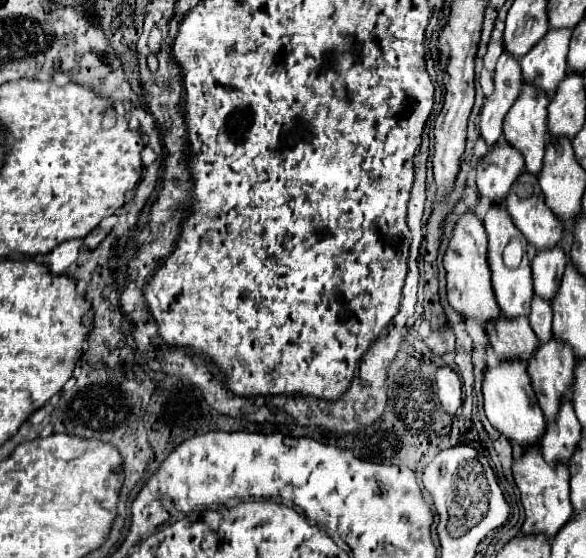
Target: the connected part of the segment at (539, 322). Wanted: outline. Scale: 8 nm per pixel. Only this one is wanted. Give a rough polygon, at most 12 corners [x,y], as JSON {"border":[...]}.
{"border":[[533,298],[529,322],[539,342],[553,338],[551,304]]}

